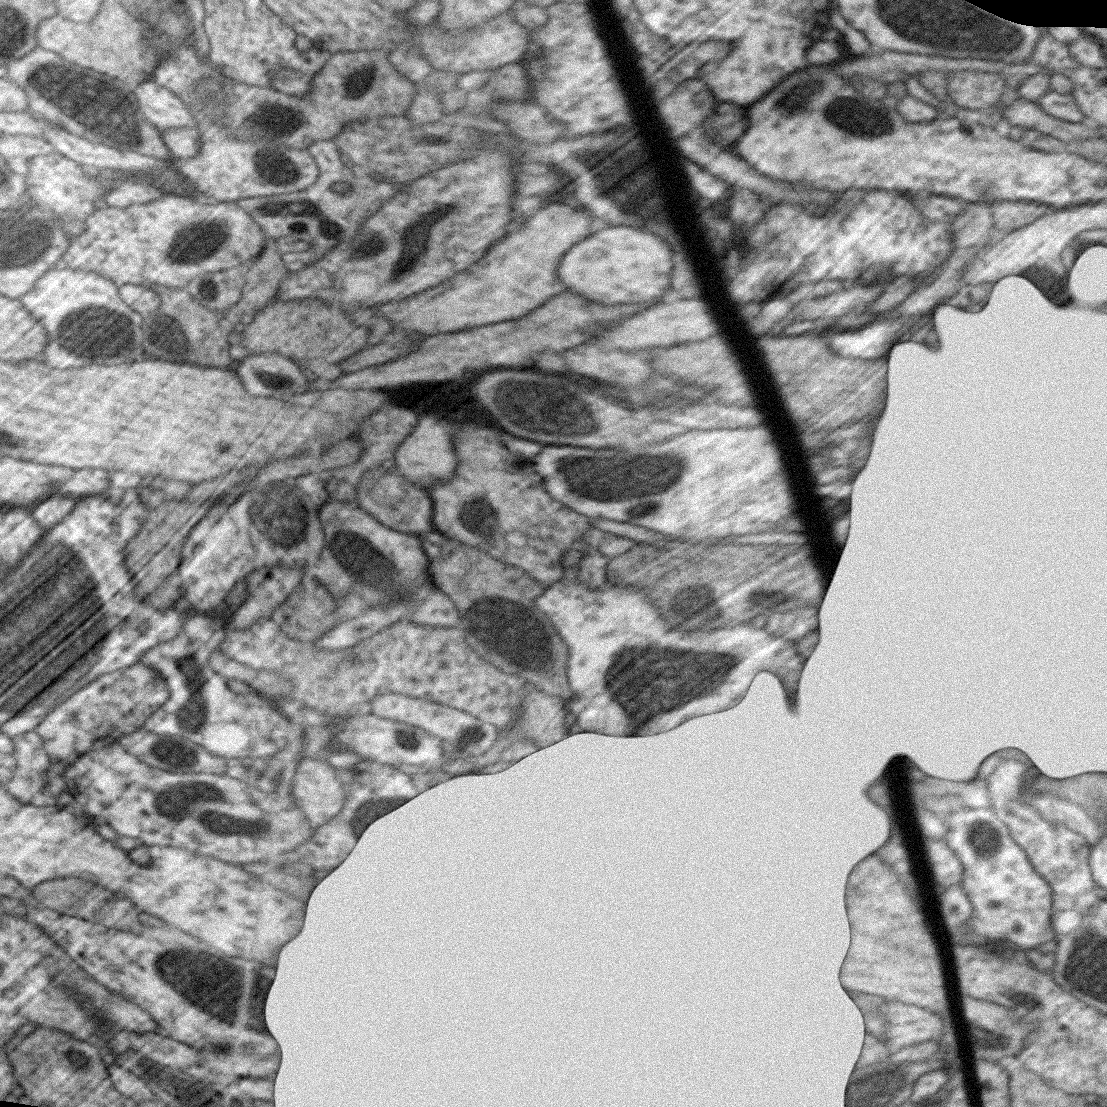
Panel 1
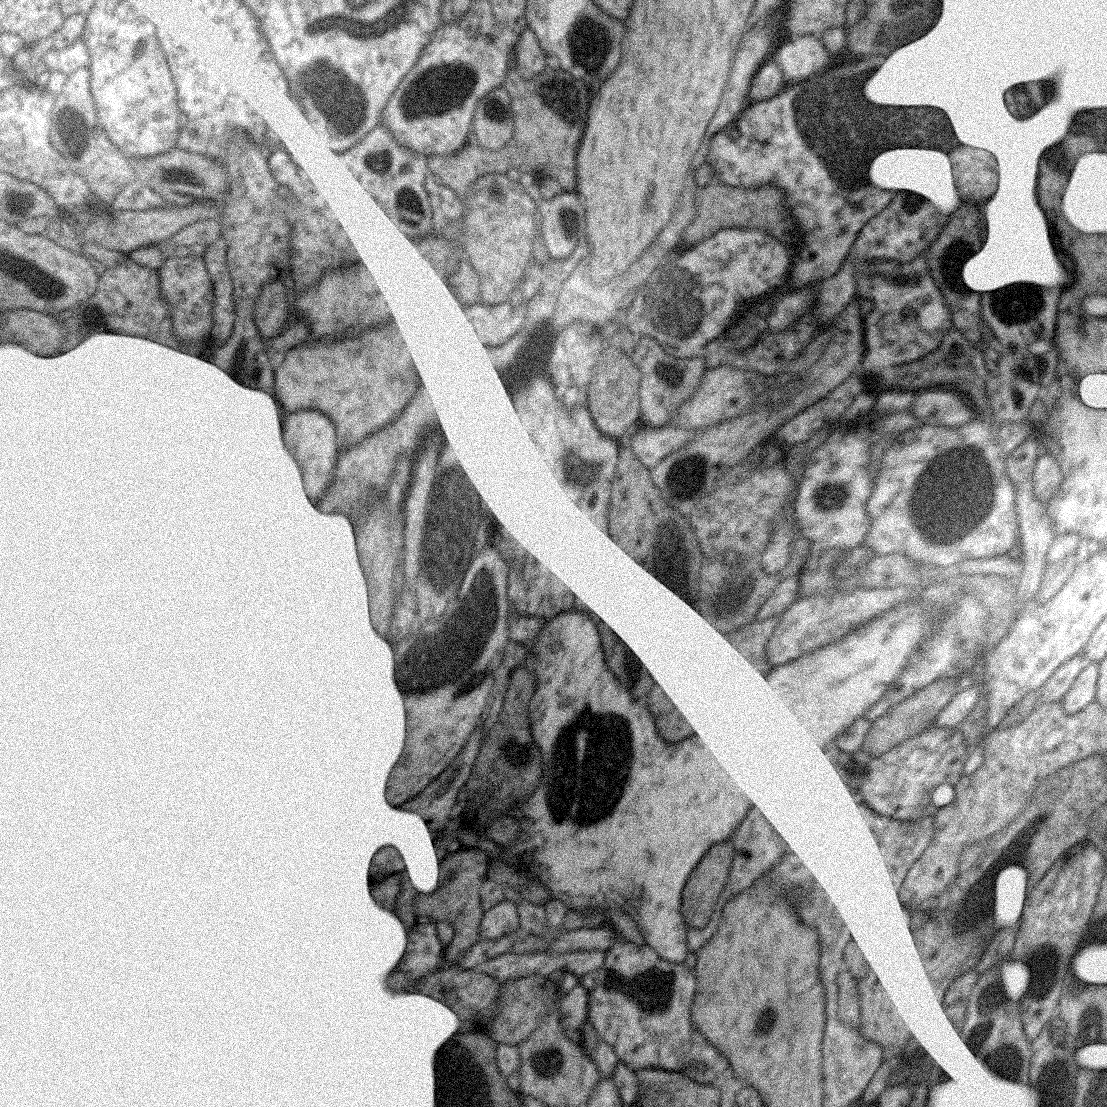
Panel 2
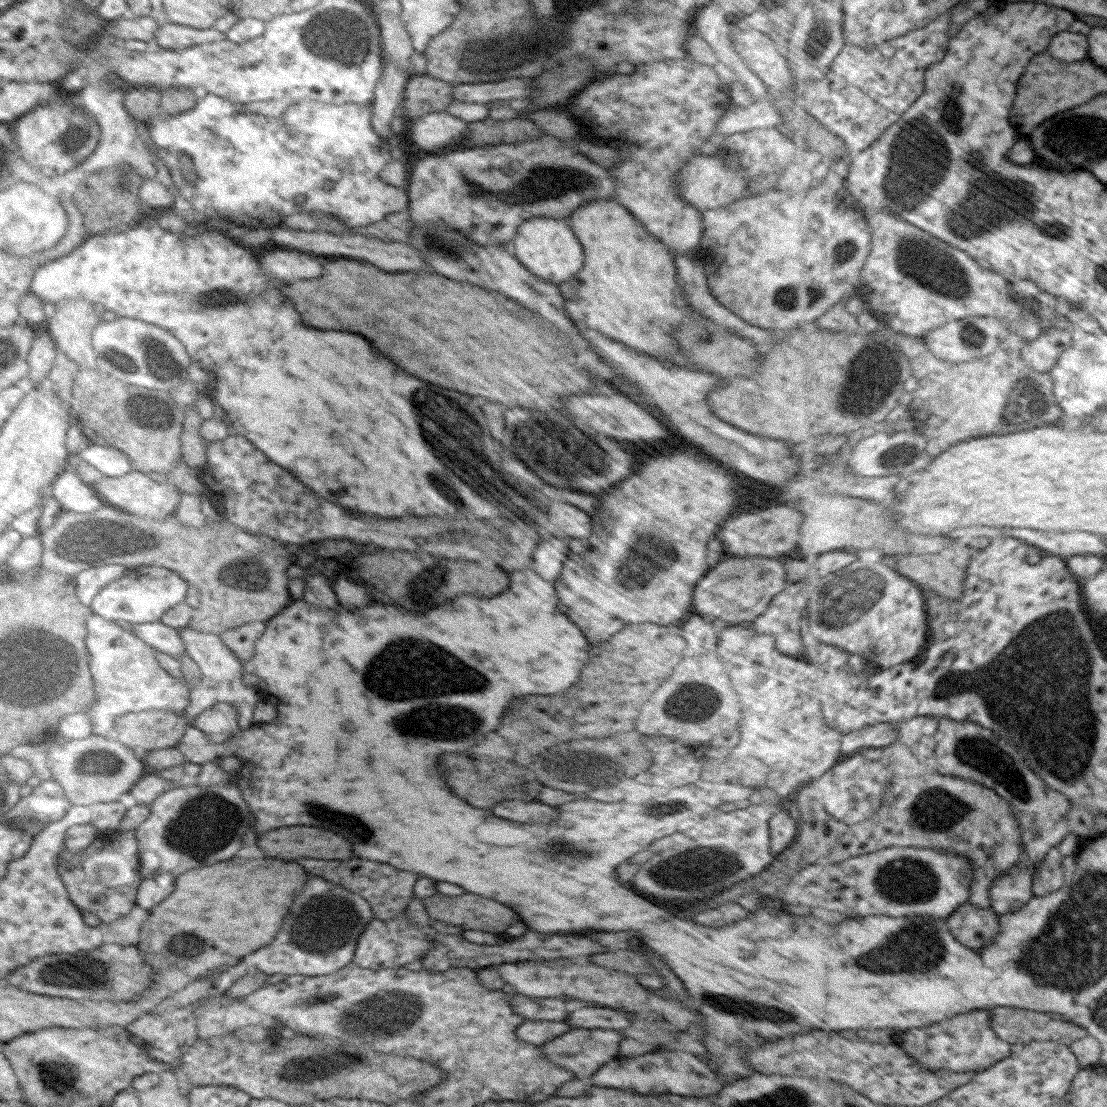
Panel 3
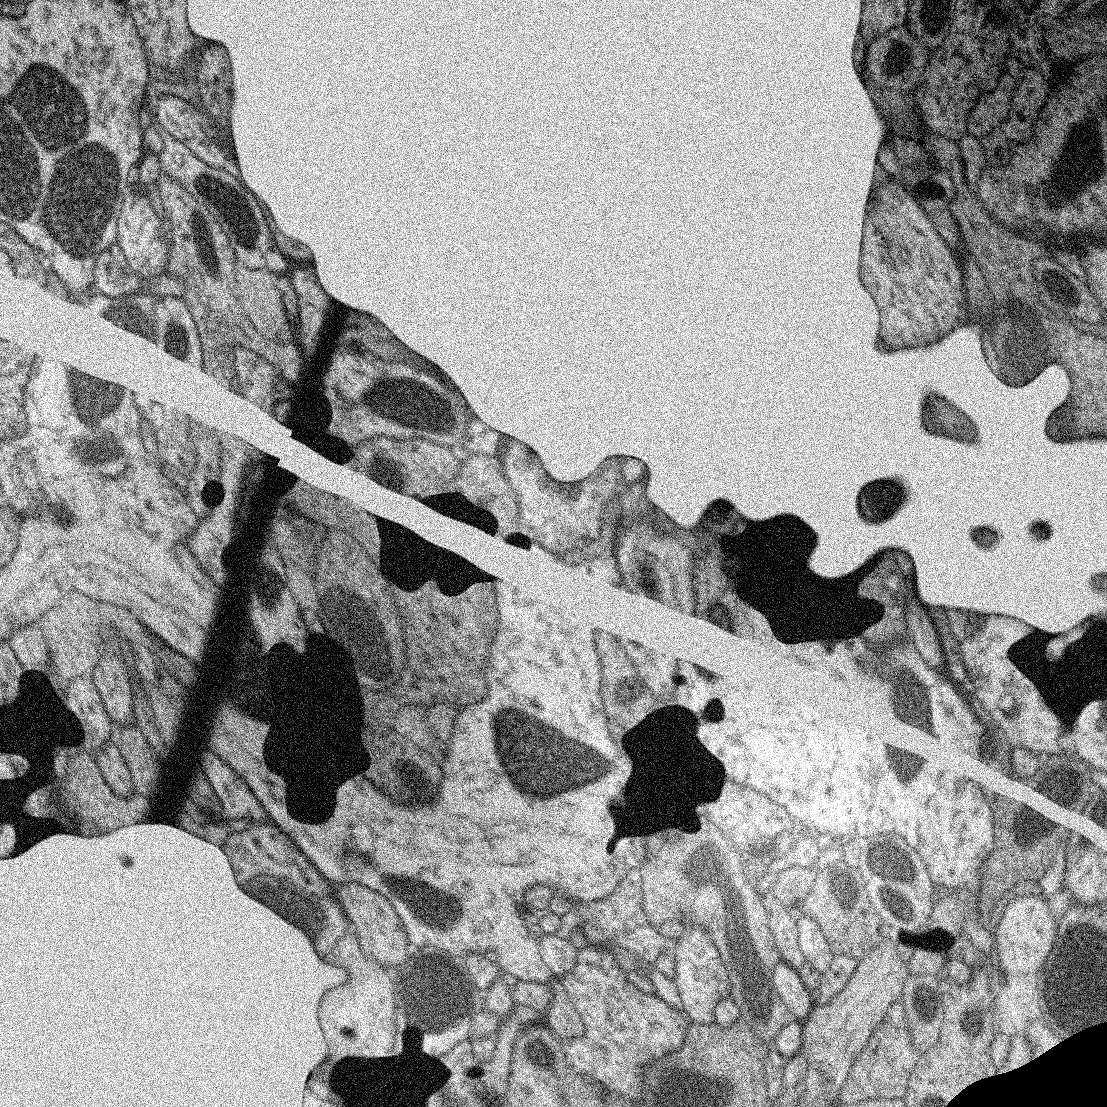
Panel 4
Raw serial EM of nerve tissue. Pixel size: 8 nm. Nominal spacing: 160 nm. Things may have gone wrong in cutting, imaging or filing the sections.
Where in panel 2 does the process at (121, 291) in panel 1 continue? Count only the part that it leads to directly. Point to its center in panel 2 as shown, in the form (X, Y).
(530, 55)

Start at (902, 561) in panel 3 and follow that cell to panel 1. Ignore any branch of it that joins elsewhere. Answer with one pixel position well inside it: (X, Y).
(153, 553)

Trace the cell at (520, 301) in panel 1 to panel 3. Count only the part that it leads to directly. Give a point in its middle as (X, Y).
(626, 288)

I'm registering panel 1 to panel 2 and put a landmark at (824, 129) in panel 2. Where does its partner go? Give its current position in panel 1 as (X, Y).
(75, 577)

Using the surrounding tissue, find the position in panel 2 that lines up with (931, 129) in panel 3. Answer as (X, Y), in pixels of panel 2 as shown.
(300, 53)

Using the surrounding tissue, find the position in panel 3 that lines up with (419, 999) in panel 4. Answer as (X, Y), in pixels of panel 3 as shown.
(194, 843)

